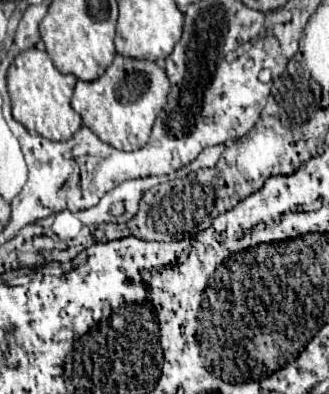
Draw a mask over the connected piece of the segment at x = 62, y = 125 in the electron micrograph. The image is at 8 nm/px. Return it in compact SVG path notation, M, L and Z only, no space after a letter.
M31 48L21 52L15 58L15 62L9 66L9 74L7 74L13 118L21 122L29 132L37 132L47 140L53 140L53 142L71 140L73 134L81 128L81 116L71 108L75 84L77 84L77 78L71 74L61 74L53 66L45 50Z

